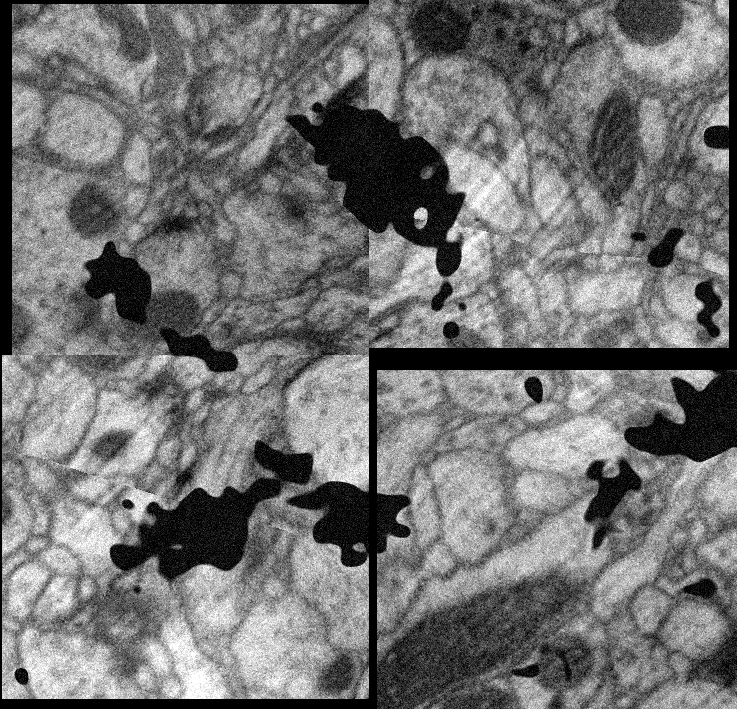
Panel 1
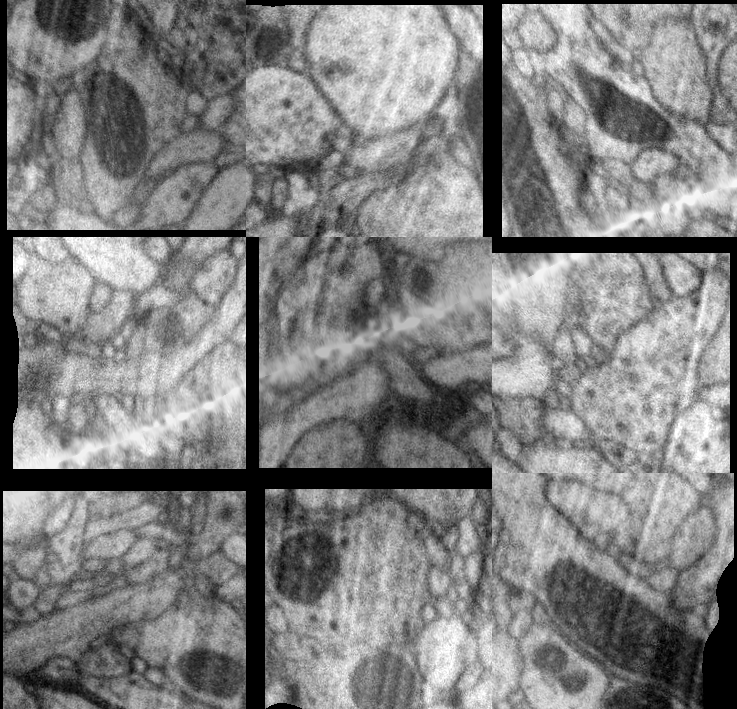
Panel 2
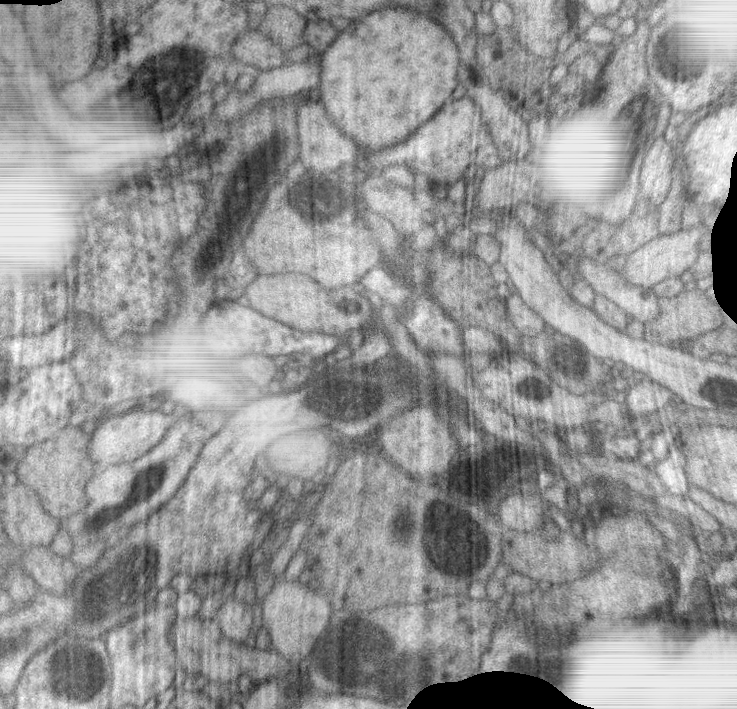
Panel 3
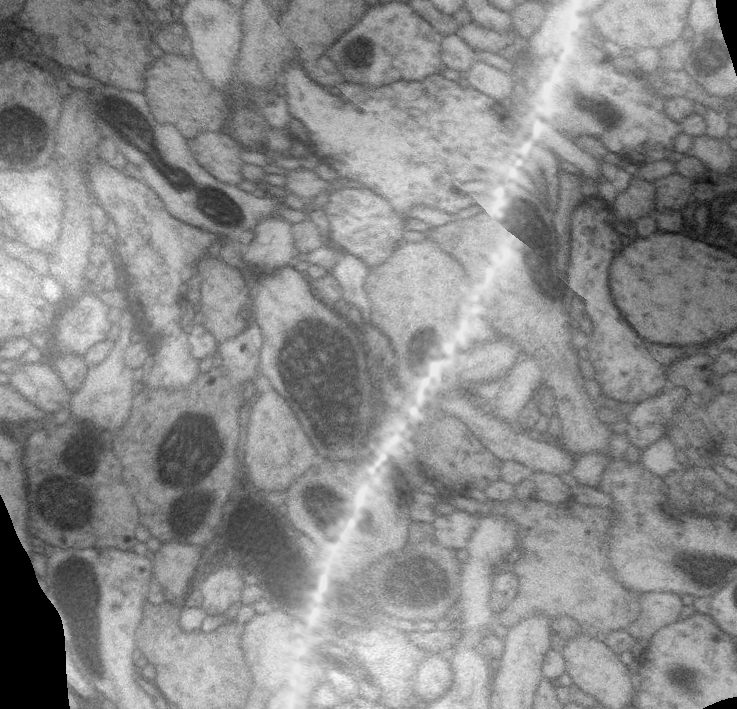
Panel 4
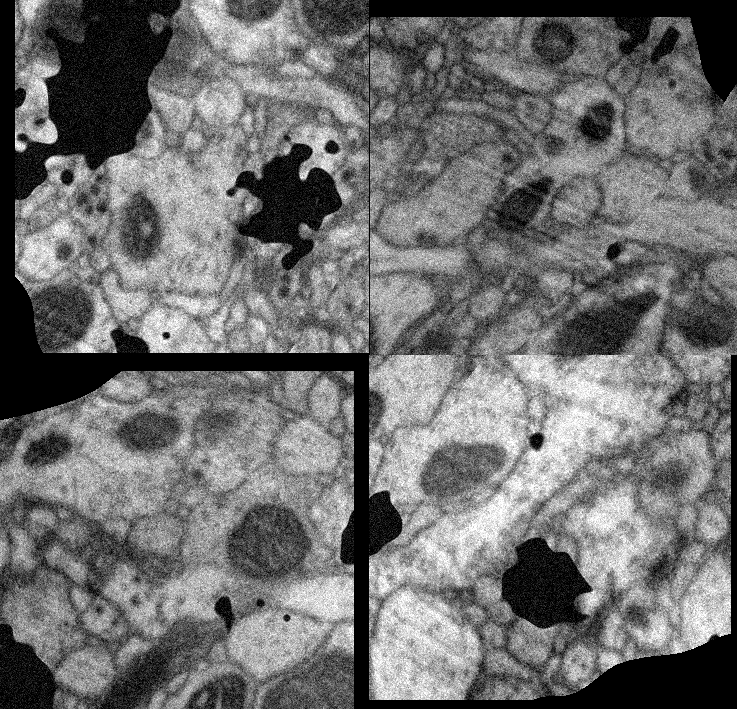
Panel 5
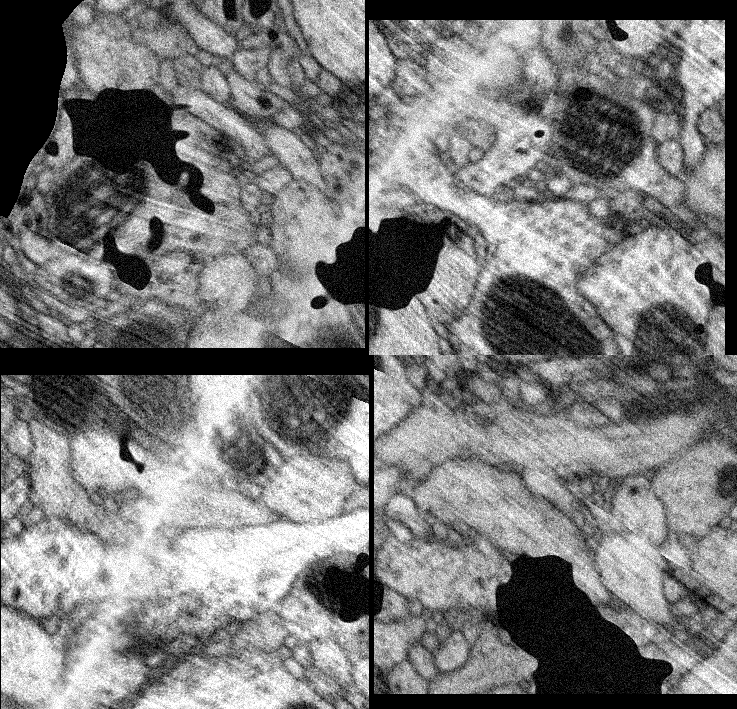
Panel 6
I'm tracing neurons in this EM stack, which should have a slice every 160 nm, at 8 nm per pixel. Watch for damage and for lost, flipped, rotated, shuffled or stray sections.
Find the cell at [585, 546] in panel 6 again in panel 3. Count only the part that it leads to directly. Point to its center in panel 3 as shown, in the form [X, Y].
[304, 452]

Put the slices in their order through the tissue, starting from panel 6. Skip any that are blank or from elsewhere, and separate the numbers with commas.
6, 5, 4, 3, 2, 1

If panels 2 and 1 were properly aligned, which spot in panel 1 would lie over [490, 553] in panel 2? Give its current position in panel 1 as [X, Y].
[670, 541]

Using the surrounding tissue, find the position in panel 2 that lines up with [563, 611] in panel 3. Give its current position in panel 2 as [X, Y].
[190, 641]

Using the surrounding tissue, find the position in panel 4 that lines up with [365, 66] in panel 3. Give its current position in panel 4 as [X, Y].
[658, 256]

